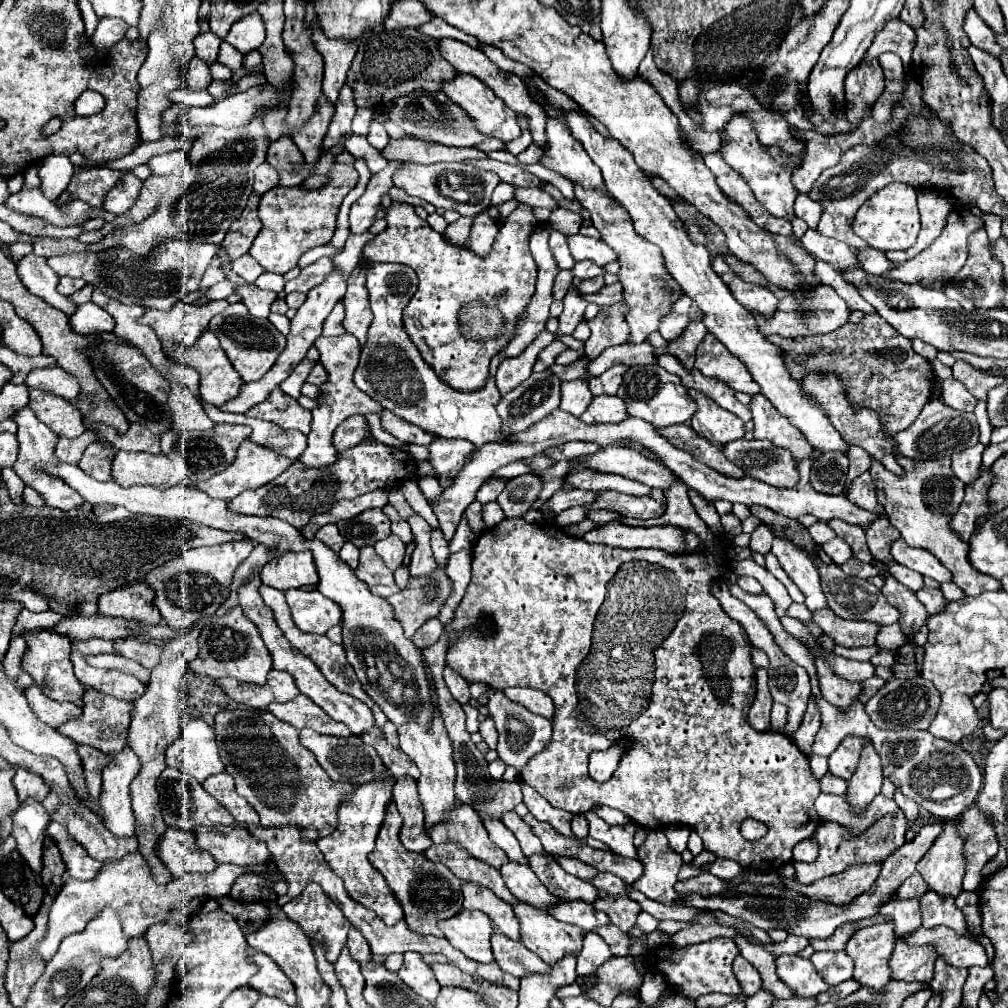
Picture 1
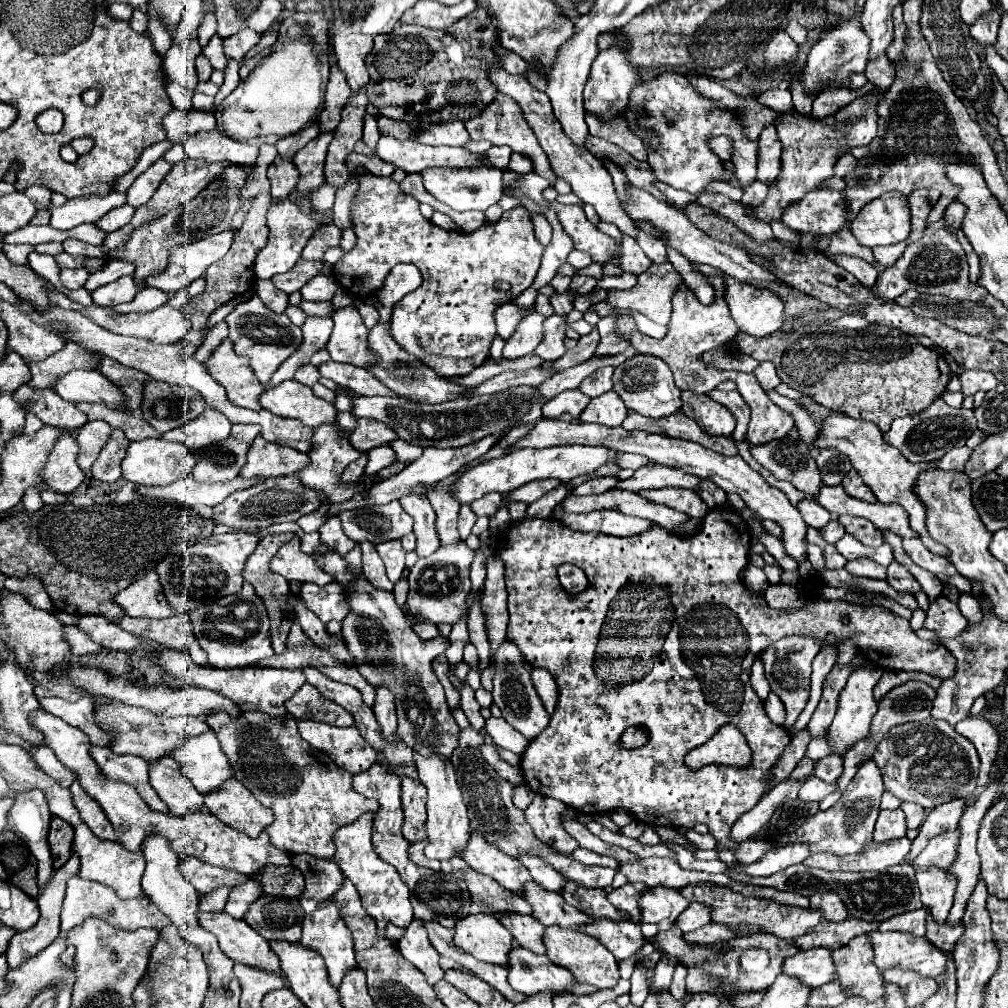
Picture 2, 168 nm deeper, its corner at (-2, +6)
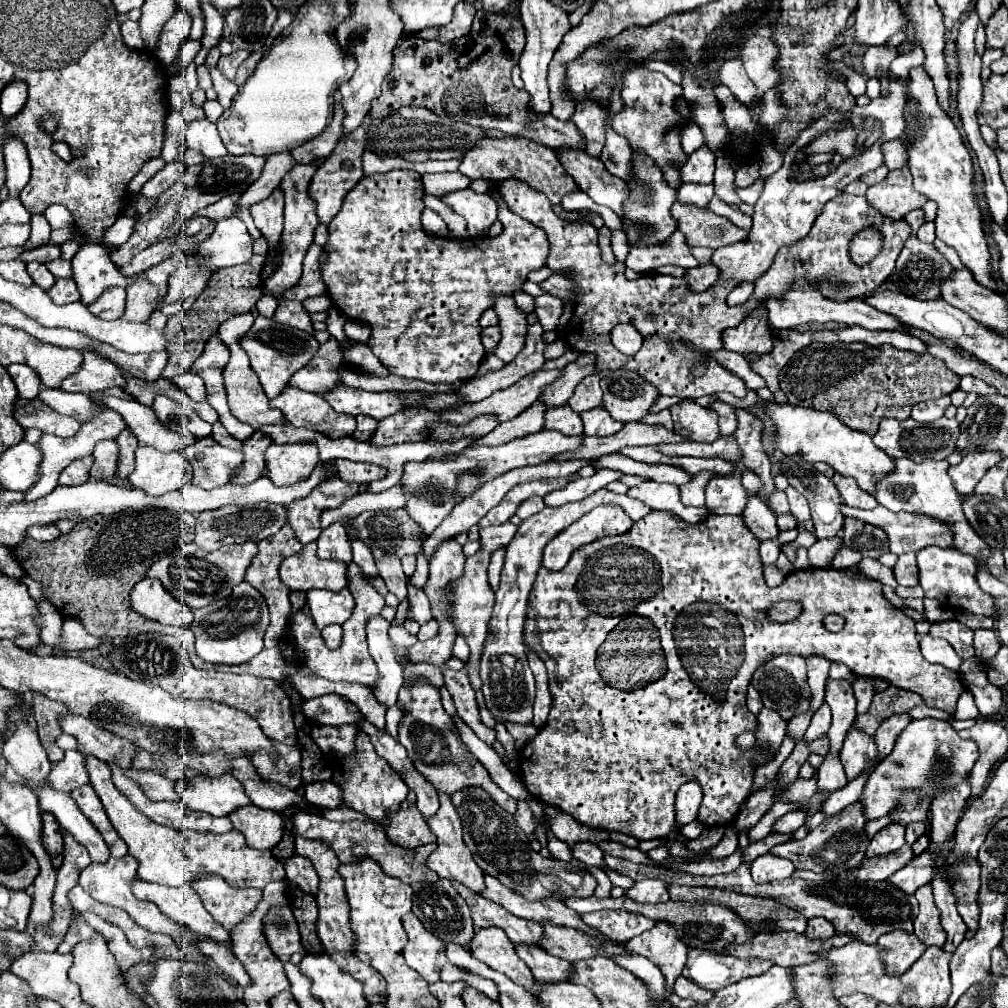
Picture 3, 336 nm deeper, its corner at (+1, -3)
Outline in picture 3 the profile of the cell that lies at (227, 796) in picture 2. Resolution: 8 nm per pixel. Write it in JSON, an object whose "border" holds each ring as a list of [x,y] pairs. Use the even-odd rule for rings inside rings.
{"border":[[[250,803],[232,811],[228,817],[234,829],[246,837],[250,847],[272,849],[282,839],[282,817],[276,811],[266,811]]]}

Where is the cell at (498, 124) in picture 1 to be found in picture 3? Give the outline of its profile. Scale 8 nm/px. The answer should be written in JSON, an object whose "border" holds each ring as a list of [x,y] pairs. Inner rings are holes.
{"border":[[[482,137],[472,149],[464,153],[460,173],[468,175],[470,179],[478,179],[478,177],[486,177],[494,181],[504,181],[508,177],[520,179],[520,181],[526,181],[536,191],[544,193],[550,199],[550,203],[560,203],[560,199],[566,193],[578,189],[572,177],[560,165],[556,151],[526,137],[524,139],[522,137]]]}

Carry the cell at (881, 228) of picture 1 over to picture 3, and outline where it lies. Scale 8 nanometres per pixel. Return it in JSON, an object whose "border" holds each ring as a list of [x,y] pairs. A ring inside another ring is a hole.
{"border":[[[866,227],[858,231],[850,241],[850,259],[854,265],[868,265],[882,249],[882,231],[878,227]]]}

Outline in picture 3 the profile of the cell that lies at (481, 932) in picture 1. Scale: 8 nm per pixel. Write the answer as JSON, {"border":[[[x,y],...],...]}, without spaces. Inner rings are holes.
{"border":[[[498,927],[478,929],[474,939],[470,941],[470,953],[478,961],[486,963],[494,971],[504,973],[506,977],[510,977],[526,989],[530,989],[530,985],[534,983],[528,965],[516,955],[512,941]]]}

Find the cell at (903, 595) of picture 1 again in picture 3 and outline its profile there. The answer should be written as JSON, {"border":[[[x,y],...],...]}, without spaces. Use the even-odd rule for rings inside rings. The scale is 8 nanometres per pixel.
{"border":[[[904,553],[898,557],[894,565],[894,577],[898,585],[902,587],[914,587],[918,585],[918,571],[916,571],[916,555],[914,553]]]}

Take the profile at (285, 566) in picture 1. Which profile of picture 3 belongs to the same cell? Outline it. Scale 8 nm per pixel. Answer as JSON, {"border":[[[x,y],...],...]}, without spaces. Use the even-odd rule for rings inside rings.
{"border":[[[308,543],[302,551],[282,561],[280,581],[292,591],[342,591],[346,587],[346,563],[318,559],[316,543]]]}

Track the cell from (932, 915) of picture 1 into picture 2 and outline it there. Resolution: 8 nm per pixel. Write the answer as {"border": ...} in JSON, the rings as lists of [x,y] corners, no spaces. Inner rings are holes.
{"border":[[[927,916],[927,940],[937,946],[939,950],[943,950],[945,954],[953,954],[955,942],[959,940],[959,936],[963,934],[963,922],[955,928],[951,928],[947,922],[945,924],[937,924],[931,916]]]}

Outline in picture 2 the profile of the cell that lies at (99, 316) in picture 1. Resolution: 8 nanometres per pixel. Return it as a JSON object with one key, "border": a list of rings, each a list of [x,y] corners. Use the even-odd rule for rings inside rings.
{"border":[[[147,286],[147,288],[143,288],[143,290],[137,292],[137,296],[135,296],[133,302],[119,304],[119,306],[115,306],[113,310],[119,312],[119,314],[129,314],[129,312],[149,312],[149,310],[155,310],[155,308],[163,306],[171,296],[173,296],[173,294],[167,294],[167,292],[159,290],[159,288]]]}

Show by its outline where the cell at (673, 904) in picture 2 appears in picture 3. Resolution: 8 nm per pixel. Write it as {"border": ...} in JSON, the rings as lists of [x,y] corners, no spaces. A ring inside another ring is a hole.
{"border":[[[656,921],[650,931],[630,939],[624,947],[648,957],[660,967],[668,981],[666,997],[669,997],[674,992],[674,981],[682,974],[686,963],[686,945],[680,943],[676,927],[666,921]]]}

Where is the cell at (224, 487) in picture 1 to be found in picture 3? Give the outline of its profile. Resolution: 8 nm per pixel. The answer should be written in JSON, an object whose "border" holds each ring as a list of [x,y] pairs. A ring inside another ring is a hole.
{"border":[[[294,443],[292,447],[274,447],[270,445],[264,453],[264,477],[274,485],[292,485],[308,479],[318,461],[316,447],[308,443]]]}

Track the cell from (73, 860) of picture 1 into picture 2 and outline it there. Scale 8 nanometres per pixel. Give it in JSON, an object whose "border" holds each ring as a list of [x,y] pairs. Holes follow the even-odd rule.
{"border":[[[87,824],[75,826],[73,850],[81,858],[81,870],[79,870],[81,878],[111,886],[115,890],[115,894],[119,894],[119,898],[137,898],[139,894],[143,894],[143,890],[141,890],[141,876],[145,870],[143,854],[133,854],[133,852],[125,850],[119,842],[95,838],[95,834],[89,830]]]}

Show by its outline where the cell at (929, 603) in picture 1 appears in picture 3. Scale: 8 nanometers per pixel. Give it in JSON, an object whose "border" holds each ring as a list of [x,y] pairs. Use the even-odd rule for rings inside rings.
{"border":[[[950,619],[950,621],[940,621],[940,623],[932,623],[930,627],[930,635],[932,637],[942,637],[946,639],[956,653],[962,659],[970,659],[974,657],[974,645],[972,645],[972,629],[968,629],[966,625]]]}

